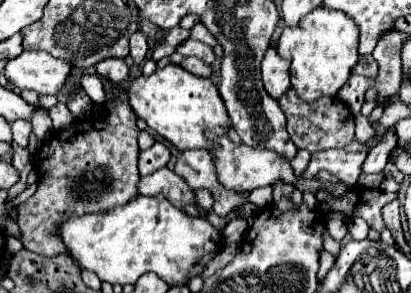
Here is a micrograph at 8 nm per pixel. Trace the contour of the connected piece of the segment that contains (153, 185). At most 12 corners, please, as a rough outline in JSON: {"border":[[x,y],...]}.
{"border":[[167,167],[141,177],[139,195],[163,195],[175,207],[195,203],[193,191]]}

